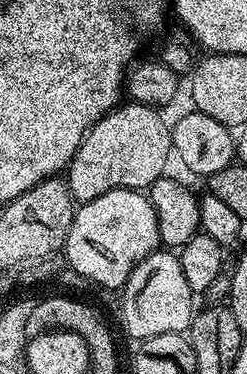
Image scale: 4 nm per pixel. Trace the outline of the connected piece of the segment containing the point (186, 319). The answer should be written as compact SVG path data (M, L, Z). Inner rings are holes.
M158 249L150 253L133 270L120 295L121 319L133 341L159 337L163 333L185 333L193 322L195 292L187 285L181 260L172 250Z

